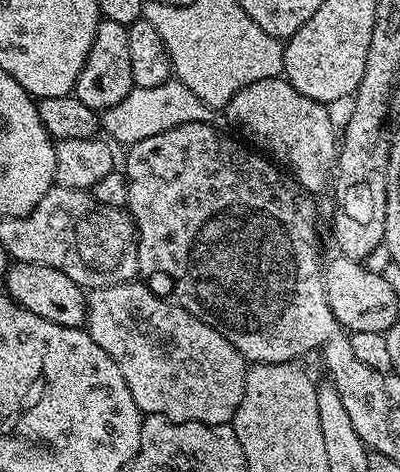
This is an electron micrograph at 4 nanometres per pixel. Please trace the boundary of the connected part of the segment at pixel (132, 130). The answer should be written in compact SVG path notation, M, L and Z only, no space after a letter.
M171 79L160 83L160 87L140 87L132 90L116 107L101 110L100 129L111 142L119 141L122 147L140 143L140 139L148 139L151 135L161 135L163 131L172 131L172 127L184 127L184 123L204 123L214 125L216 111L204 99L200 99L193 91L188 91L184 83Z

